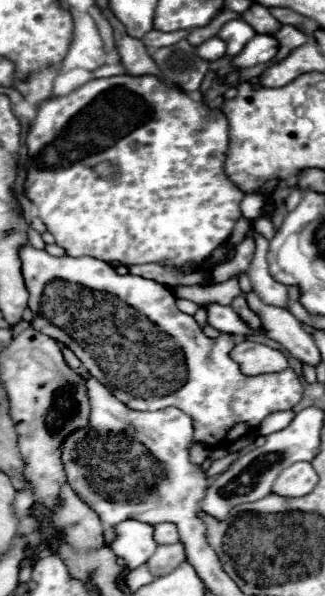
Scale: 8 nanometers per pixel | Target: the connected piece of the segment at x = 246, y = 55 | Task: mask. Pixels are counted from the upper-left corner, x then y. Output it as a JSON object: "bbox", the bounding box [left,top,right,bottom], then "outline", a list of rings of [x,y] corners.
{"bbox":[233,35,277,67],"outline":[[[255,35],[239,55],[233,57],[235,67],[253,67],[259,63],[267,63],[277,53],[277,41],[273,35]]]}

